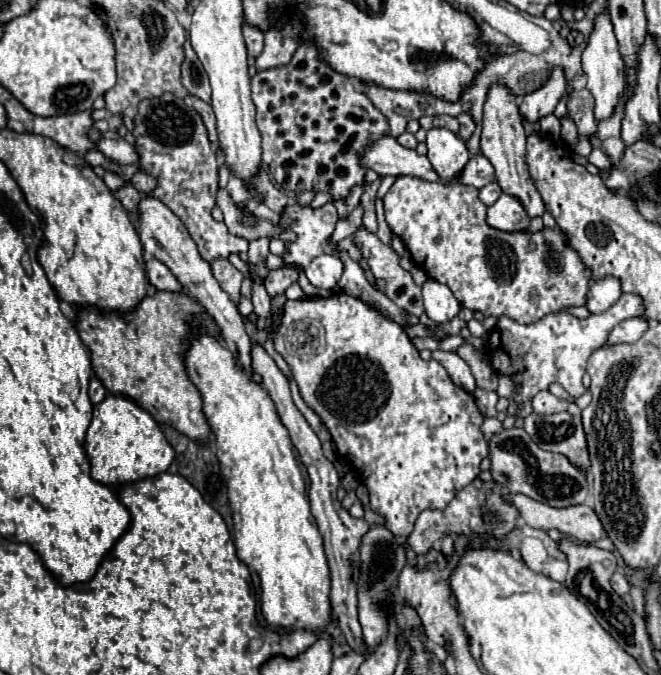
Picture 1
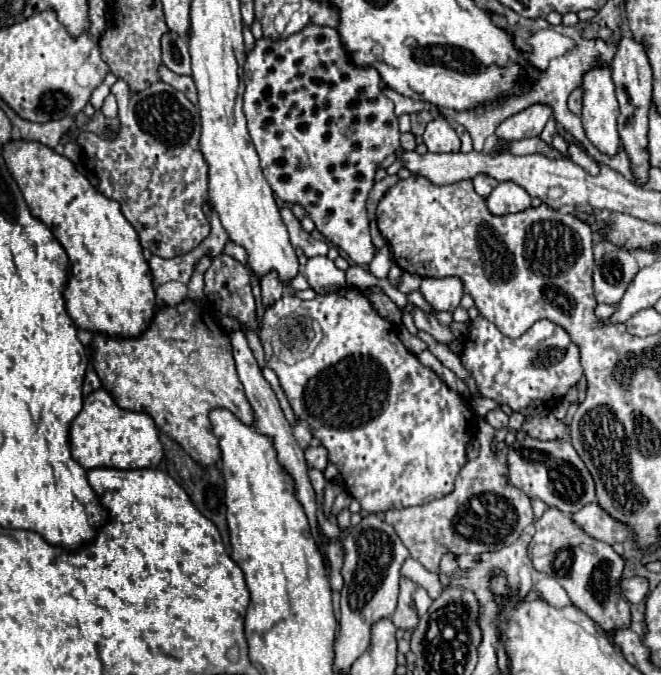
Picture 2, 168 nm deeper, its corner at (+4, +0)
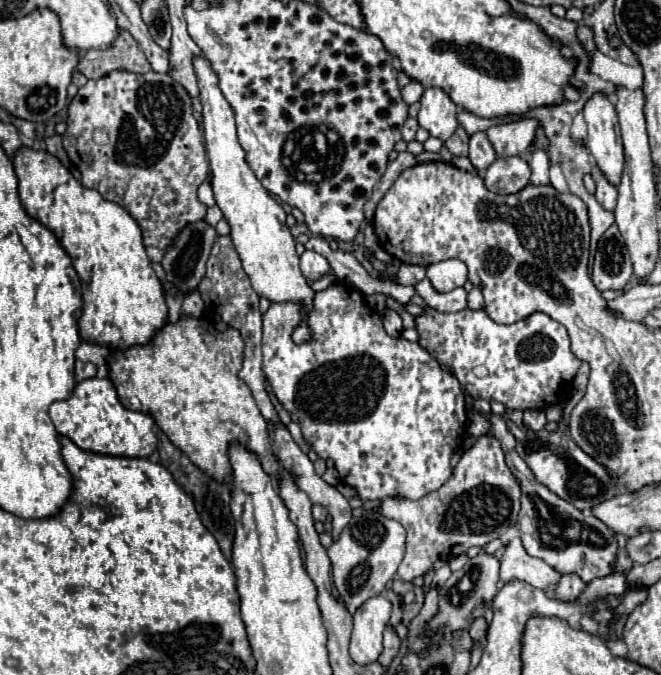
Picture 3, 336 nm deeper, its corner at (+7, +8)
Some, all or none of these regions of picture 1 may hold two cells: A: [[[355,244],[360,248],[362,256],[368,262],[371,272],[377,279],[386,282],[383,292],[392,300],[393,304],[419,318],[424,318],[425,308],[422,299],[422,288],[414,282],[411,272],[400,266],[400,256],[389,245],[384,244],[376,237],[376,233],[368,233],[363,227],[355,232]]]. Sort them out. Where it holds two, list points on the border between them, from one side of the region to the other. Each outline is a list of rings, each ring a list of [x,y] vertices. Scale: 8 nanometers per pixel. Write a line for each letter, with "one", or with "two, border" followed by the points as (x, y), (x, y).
A: one

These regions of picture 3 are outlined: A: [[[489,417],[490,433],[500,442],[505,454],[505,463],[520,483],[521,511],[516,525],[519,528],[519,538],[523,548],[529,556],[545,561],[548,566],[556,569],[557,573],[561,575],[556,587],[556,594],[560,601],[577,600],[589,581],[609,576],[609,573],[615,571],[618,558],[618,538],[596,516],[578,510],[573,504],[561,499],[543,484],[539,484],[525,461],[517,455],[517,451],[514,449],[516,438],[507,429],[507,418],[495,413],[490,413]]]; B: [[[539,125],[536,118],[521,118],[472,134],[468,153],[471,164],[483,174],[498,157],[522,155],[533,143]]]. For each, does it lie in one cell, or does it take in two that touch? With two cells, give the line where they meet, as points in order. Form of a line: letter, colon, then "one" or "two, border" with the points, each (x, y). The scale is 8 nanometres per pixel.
A: two, border (561, 575), (574, 572), (586, 583)
B: two, border (486, 131), (486, 137), (497, 157)

